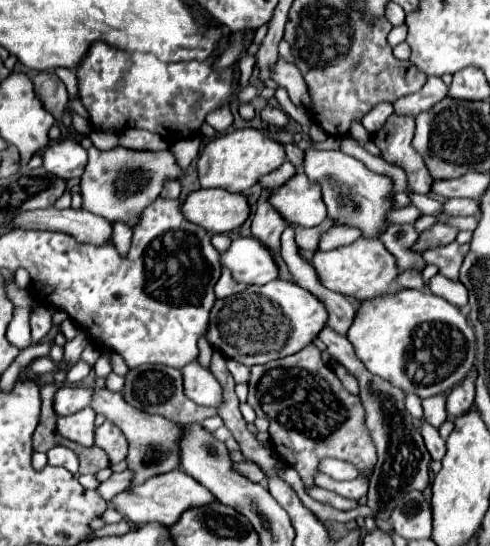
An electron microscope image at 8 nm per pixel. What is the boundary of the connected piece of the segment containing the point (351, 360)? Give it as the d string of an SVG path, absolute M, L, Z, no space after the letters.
M325 327L319 333L319 339L327 345L327 351L333 359L337 359L341 365L347 367L347 371L351 375L357 377L359 387L361 387L361 403L367 411L367 427L369 433L377 445L377 463L369 481L369 493L367 493L367 507L369 505L369 497L373 499L373 513L375 517L389 521L397 501L411 489L423 491L429 485L429 463L431 463L431 455L427 453L427 447L423 443L421 433L413 427L411 423L411 415L407 413L405 405L403 405L403 397L405 393L397 387L393 387L389 381L383 381L381 377L375 377L371 371L367 371L367 367L359 361L359 357L355 357L355 349L351 349L351 343L347 341L347 337L335 333L333 329Z

